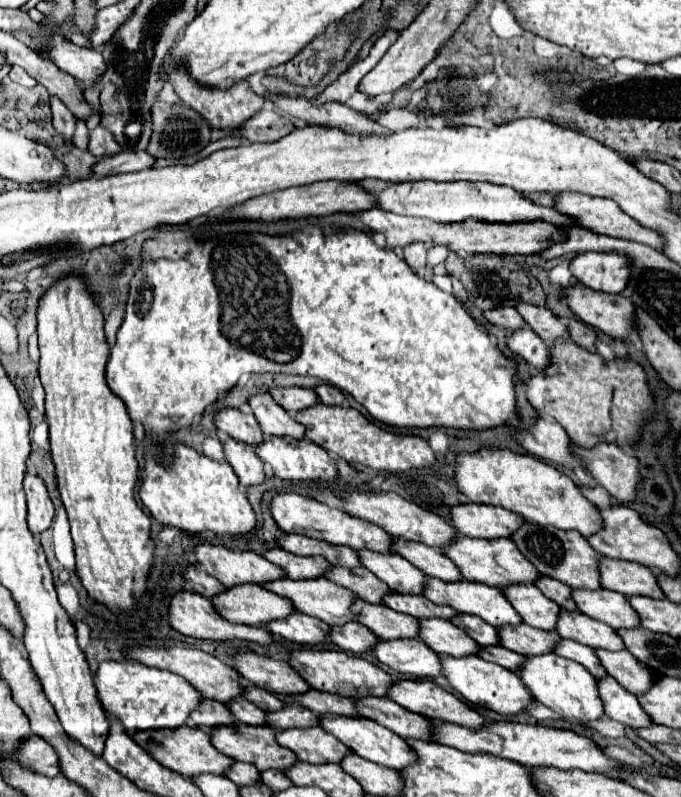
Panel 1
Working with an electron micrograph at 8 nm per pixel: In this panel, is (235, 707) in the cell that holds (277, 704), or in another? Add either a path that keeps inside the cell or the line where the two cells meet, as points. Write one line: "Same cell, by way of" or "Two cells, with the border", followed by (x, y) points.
Two cells, with the border (243, 697), (246, 700), (252, 701), (254, 704), (256, 704), (256, 706), (258, 706), (258, 708), (265, 710), (267, 713)

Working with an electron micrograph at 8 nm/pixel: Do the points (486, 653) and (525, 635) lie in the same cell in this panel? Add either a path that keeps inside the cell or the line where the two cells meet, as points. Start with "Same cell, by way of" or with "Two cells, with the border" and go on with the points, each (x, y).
Two cells, with the border (501, 645), (504, 648), (512, 650), (512, 652), (522, 654), (522, 656), (525, 657)

